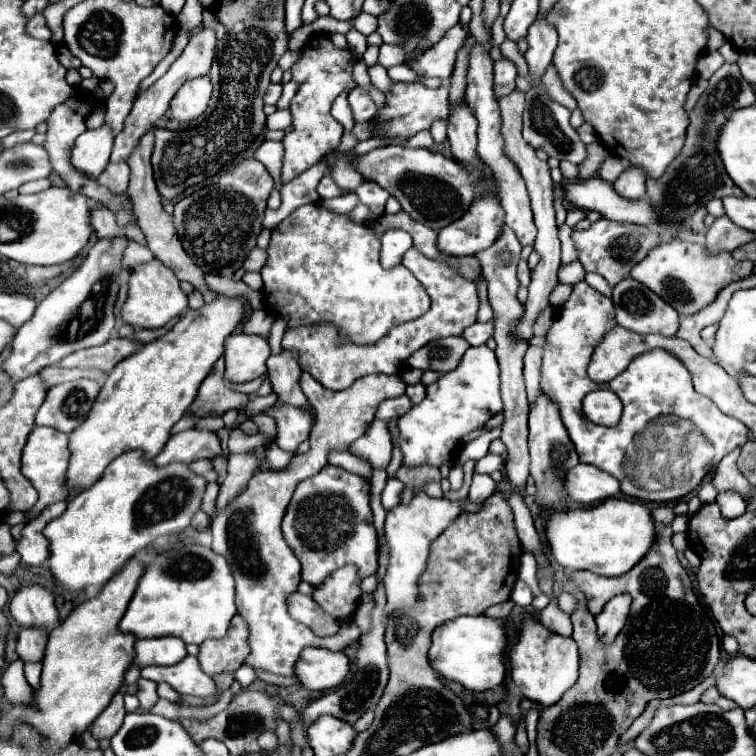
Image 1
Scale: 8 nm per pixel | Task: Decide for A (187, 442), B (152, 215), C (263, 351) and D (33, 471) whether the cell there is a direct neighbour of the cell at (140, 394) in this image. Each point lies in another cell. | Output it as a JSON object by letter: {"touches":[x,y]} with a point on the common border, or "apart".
{"A":{"touches":[162,448]},"B":{"touches":[214,300]},"C":{"touches":[224,341]},"D":{"touches":[67,466]}}

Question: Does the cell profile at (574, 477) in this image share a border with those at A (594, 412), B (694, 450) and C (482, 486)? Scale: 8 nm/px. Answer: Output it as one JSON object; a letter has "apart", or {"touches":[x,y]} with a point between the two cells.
{"A":"apart","B":{"touches":[601,470]},"C":"apart"}

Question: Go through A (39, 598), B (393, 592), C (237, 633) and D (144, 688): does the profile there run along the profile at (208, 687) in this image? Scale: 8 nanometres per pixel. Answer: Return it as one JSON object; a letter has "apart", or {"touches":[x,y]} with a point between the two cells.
{"A":"apart","B":"apart","C":{"touches":[202,668]},"D":{"touches":[149,679]}}

